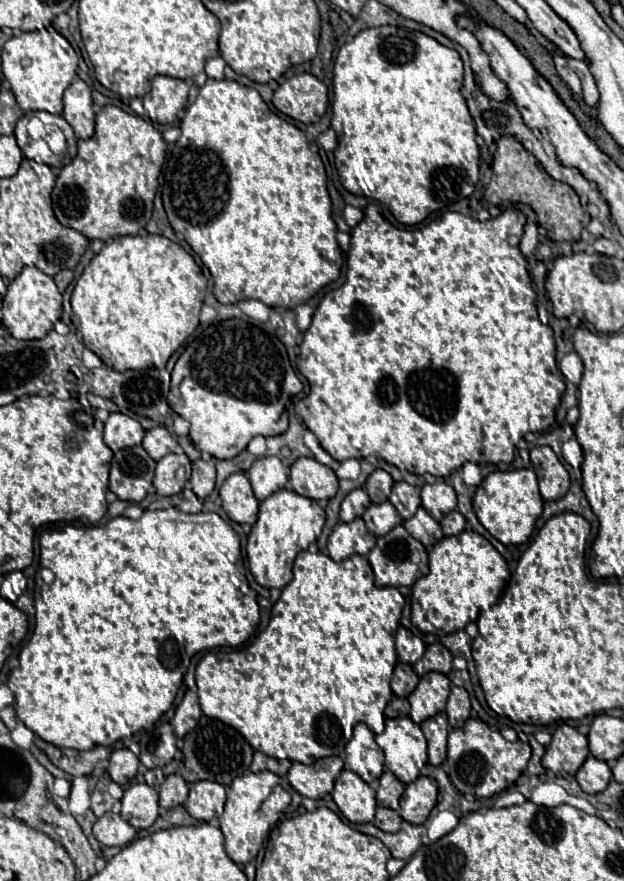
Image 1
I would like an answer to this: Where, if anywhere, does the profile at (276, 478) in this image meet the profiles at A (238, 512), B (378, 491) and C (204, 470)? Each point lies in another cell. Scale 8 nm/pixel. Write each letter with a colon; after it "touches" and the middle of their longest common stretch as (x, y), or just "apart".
A: touches (252, 488)
B: apart
C: apart

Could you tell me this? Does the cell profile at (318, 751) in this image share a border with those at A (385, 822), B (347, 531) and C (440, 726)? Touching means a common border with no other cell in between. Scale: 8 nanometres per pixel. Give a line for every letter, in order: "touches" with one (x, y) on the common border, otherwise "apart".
A: apart
B: touches (344, 559)
C: apart

